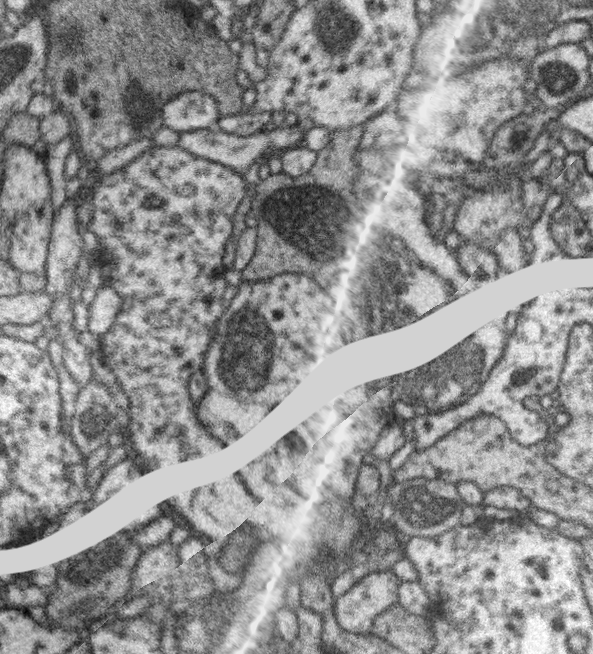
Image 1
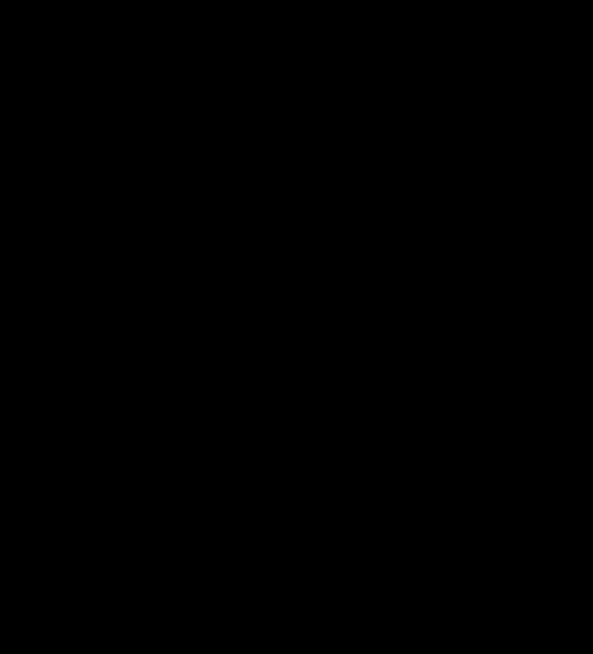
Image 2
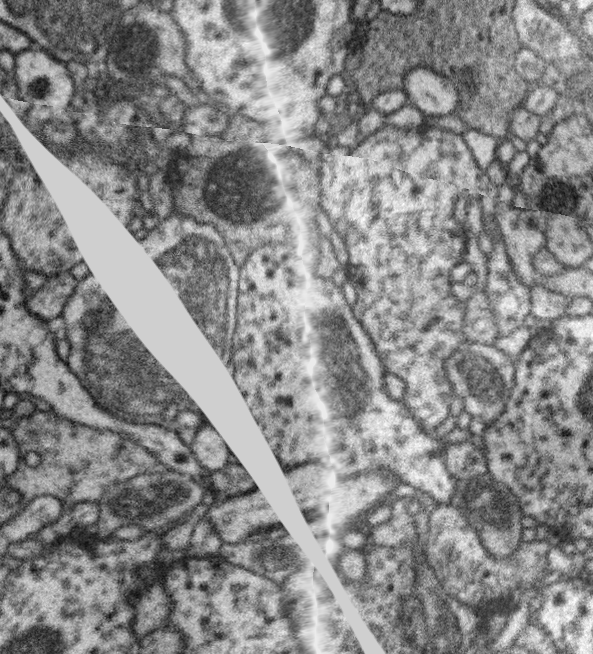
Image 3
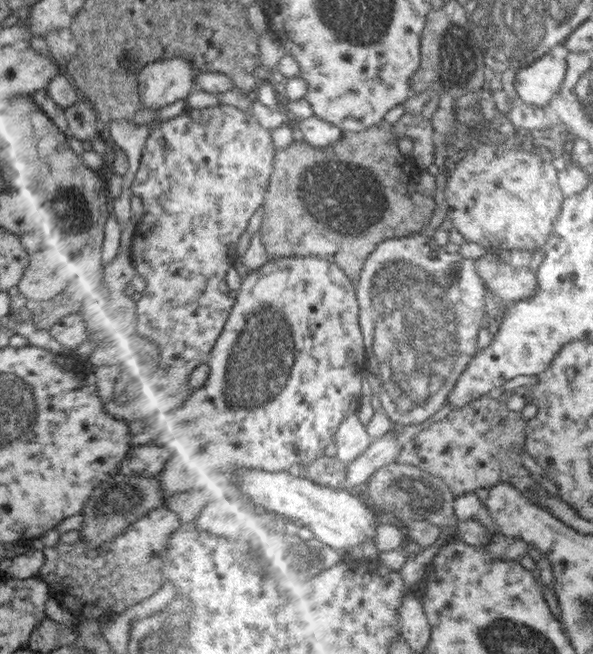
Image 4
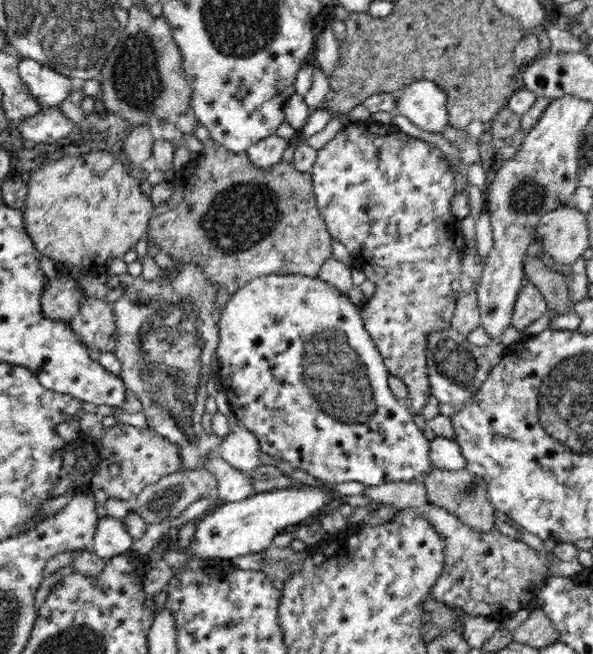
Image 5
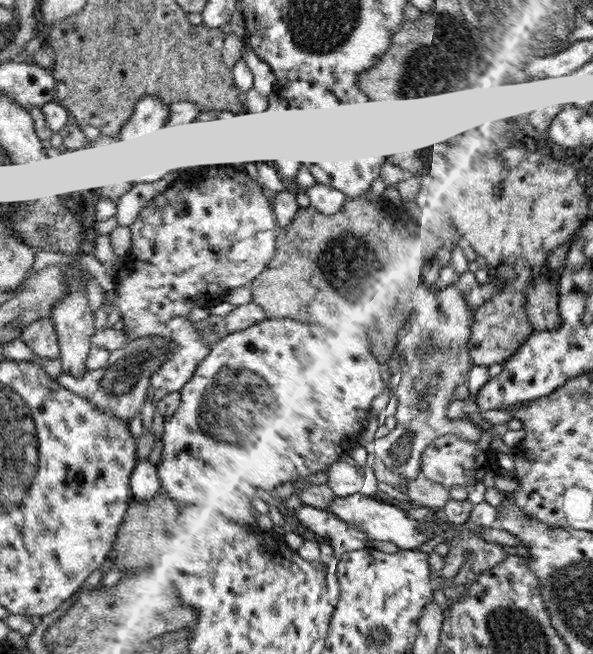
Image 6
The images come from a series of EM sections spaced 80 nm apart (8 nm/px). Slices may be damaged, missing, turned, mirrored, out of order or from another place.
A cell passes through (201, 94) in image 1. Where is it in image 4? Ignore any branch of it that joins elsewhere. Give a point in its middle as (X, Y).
(161, 83)

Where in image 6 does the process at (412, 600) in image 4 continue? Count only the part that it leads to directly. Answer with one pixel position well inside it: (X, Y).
(425, 649)

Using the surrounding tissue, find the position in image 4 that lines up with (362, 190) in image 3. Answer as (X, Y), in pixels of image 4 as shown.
(222, 181)

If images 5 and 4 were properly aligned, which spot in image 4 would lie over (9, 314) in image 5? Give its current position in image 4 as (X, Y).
(583, 299)

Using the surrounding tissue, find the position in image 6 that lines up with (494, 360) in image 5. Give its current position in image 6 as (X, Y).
(73, 389)

